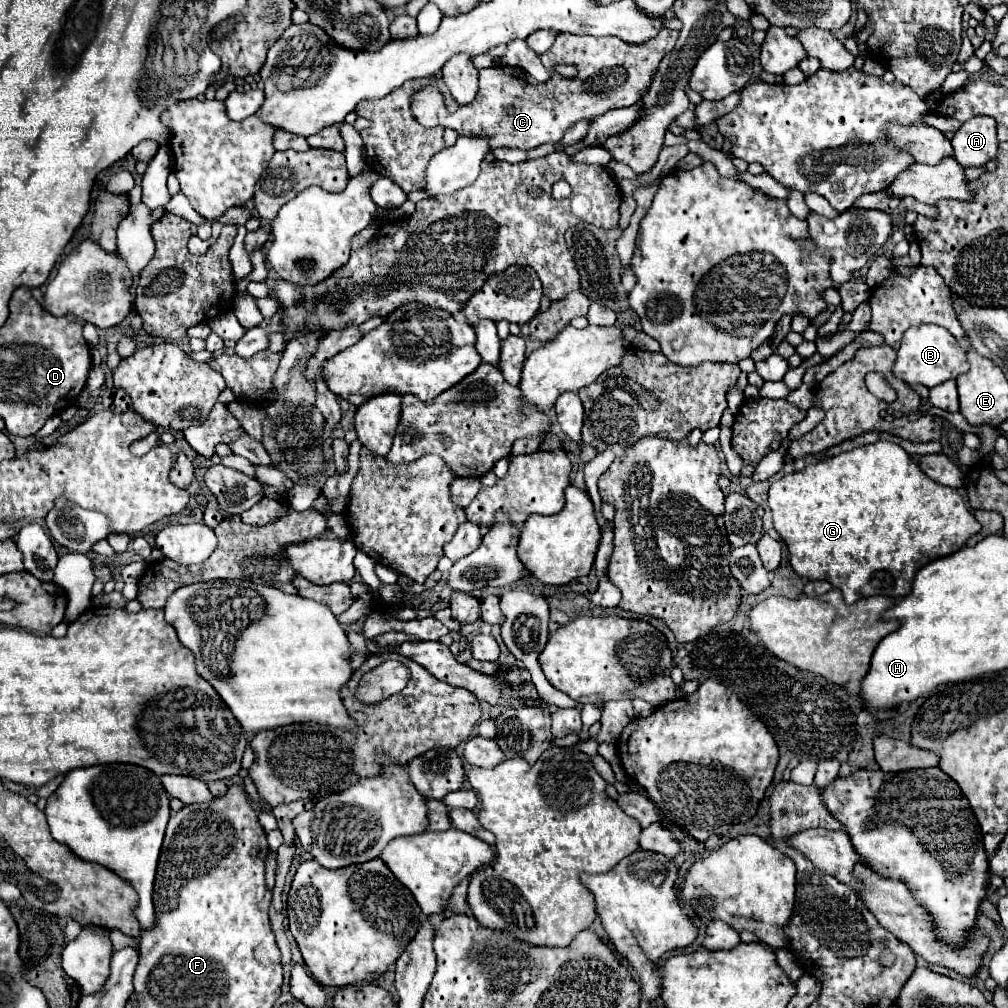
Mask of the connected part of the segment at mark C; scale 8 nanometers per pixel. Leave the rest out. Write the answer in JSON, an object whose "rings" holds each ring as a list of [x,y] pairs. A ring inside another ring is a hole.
{"rings":[[[661,29],[657,33],[657,37],[651,37],[639,45],[635,43],[627,43],[619,37],[579,37],[579,35],[565,35],[559,33],[557,35],[557,43],[553,45],[553,49],[549,49],[547,53],[539,55],[541,63],[545,65],[545,69],[549,71],[549,81],[545,83],[537,83],[531,81],[529,75],[523,69],[515,69],[515,67],[487,67],[479,71],[479,93],[475,97],[473,103],[459,107],[455,113],[449,113],[443,121],[443,127],[449,127],[453,131],[457,131],[457,135],[467,135],[467,137],[485,137],[489,147],[509,147],[509,149],[533,149],[539,147],[543,143],[557,143],[565,131],[575,125],[577,121],[589,121],[597,115],[603,115],[609,109],[619,109],[619,107],[631,107],[635,105],[641,95],[645,95],[653,71],[657,69],[659,59],[665,57],[667,51],[673,49],[675,41],[677,41],[679,31],[671,31],[671,29]],[[559,63],[565,65],[573,65],[579,73],[573,79],[561,77],[555,67]]]}

